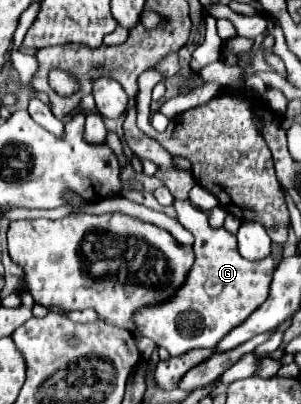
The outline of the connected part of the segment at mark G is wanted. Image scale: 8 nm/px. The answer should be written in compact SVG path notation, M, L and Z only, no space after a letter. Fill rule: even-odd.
M175 201L177 219L195 235L195 265L187 275L187 283L167 303L159 307L147 307L135 315L139 325L139 337L153 339L159 347L165 347L169 355L183 355L183 351L197 347L217 347L217 343L237 325L241 325L269 295L271 273L275 263L271 257L261 261L247 261L237 251L237 239L225 227L213 229L207 223L207 215L197 211L191 201ZM269 263L269 273L255 277L255 265Z

